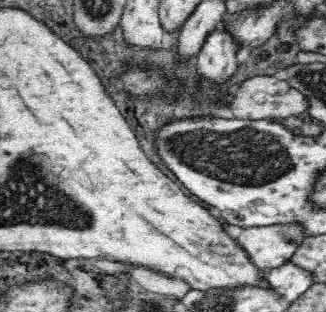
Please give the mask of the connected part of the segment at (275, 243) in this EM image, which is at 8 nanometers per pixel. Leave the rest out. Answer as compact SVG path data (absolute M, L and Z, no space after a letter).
M272 224L244 228L237 237L237 244L250 264L262 273L289 262L305 238L297 224Z

